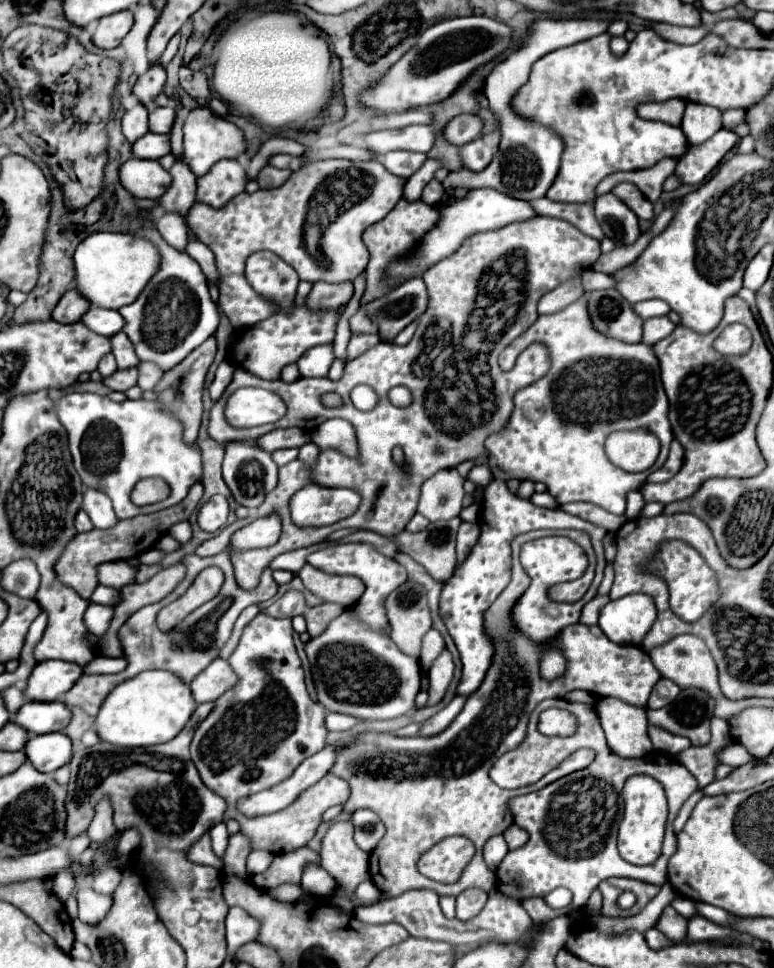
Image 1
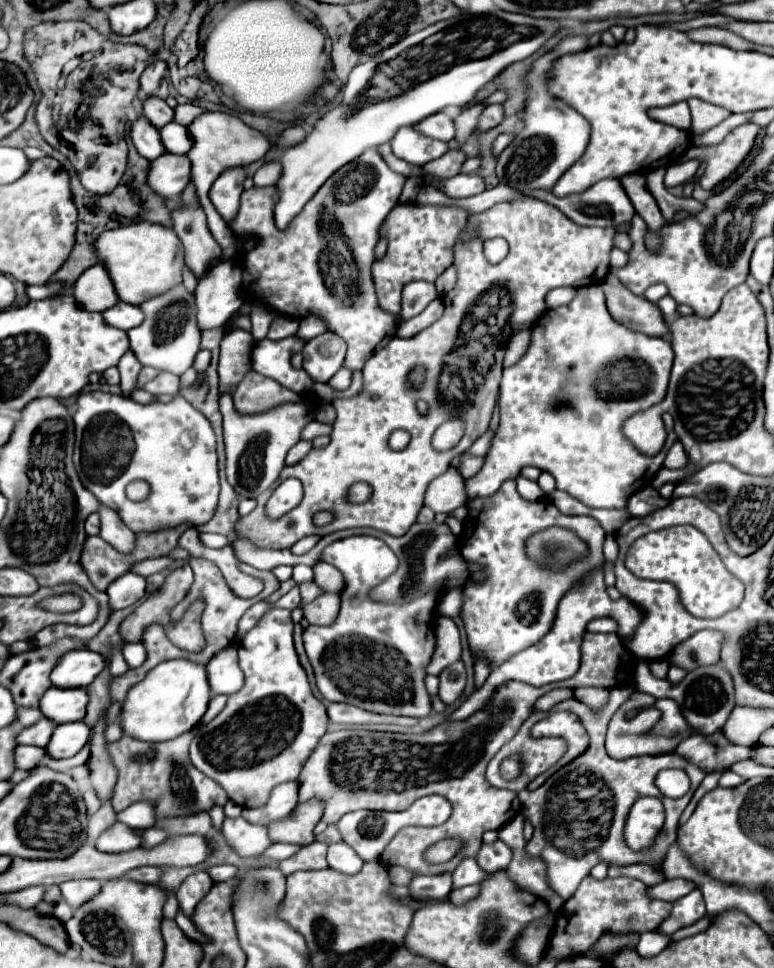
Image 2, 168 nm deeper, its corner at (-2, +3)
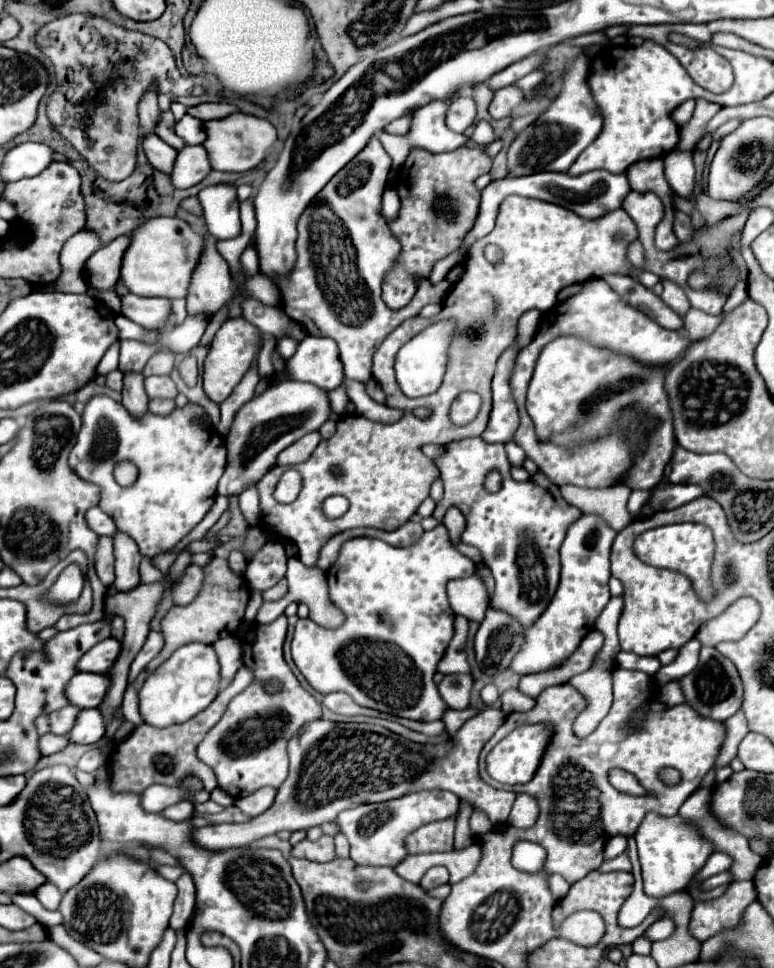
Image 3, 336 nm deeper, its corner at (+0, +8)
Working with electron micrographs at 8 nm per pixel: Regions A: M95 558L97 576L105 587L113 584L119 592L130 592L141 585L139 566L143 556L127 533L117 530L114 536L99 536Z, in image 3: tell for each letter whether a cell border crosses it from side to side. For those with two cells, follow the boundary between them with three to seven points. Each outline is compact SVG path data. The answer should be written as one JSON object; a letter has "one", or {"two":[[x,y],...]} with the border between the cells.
{"A":{"two":[[112,536],[114,559],[113,584]]}}

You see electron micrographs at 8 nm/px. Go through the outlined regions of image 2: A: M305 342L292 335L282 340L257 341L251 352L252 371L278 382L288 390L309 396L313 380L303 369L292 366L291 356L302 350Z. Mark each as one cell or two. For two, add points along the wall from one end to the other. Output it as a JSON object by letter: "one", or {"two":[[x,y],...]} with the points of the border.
{"A":"one"}

